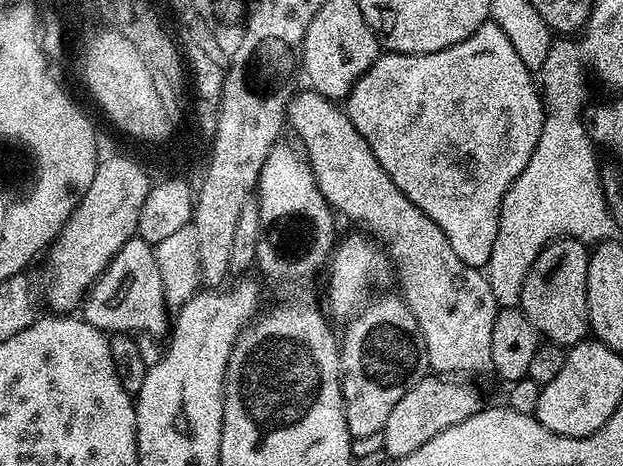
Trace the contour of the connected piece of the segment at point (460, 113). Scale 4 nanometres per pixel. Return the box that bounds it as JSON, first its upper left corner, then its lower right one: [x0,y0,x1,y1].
[346,22,546,269]

